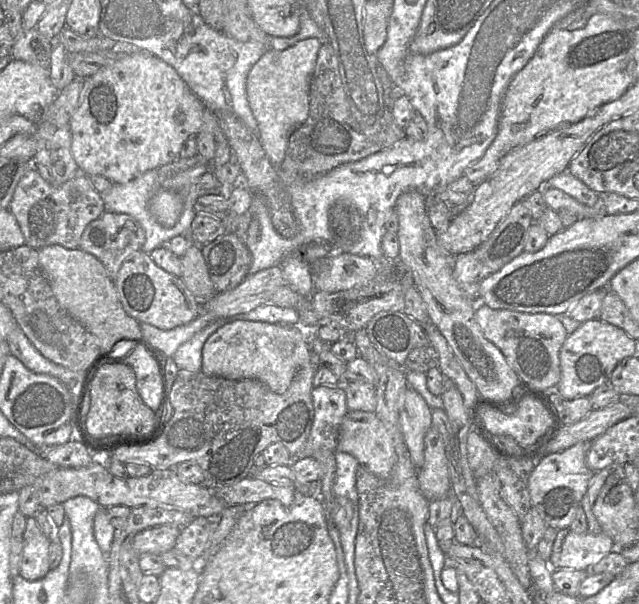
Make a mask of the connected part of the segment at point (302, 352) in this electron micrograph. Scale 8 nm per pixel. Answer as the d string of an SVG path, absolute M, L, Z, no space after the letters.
M236 320L211 334L202 349L204 374L230 380L258 380L277 394L289 388L296 373L309 361L307 332L300 325Z

